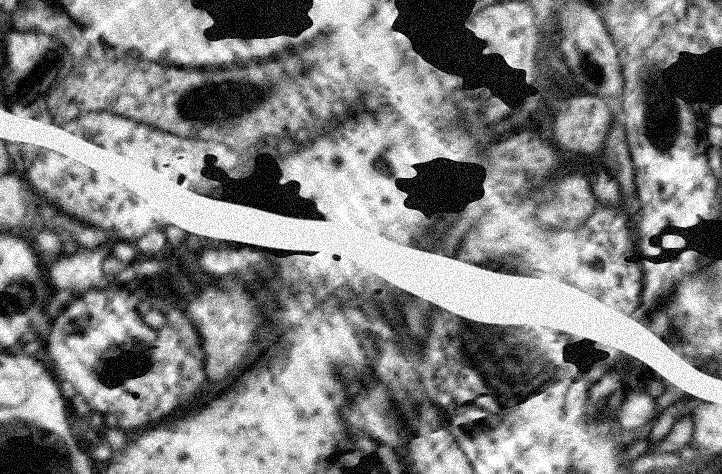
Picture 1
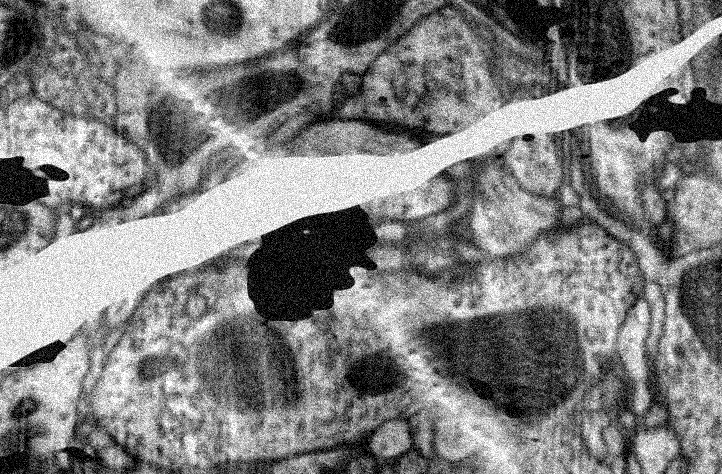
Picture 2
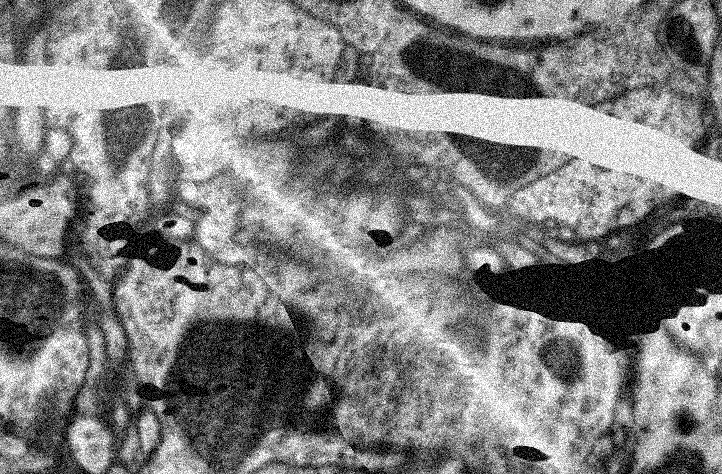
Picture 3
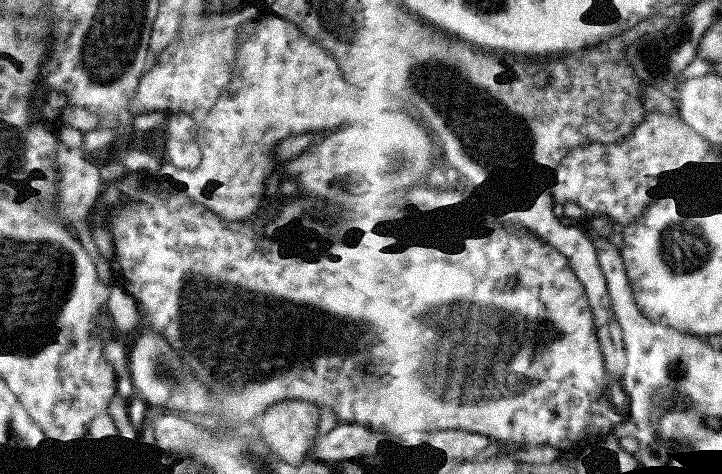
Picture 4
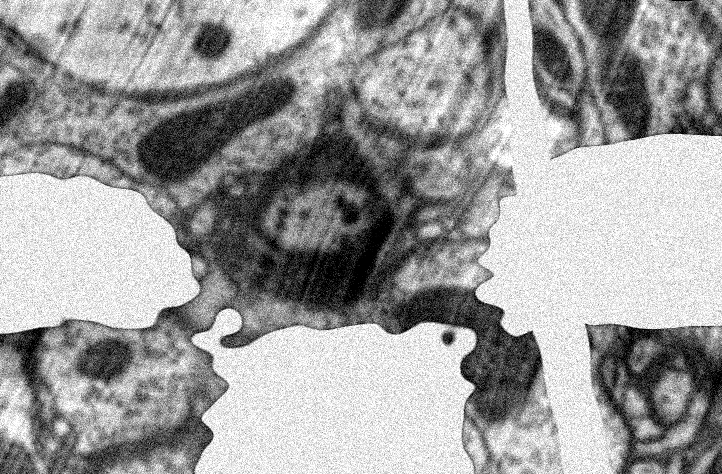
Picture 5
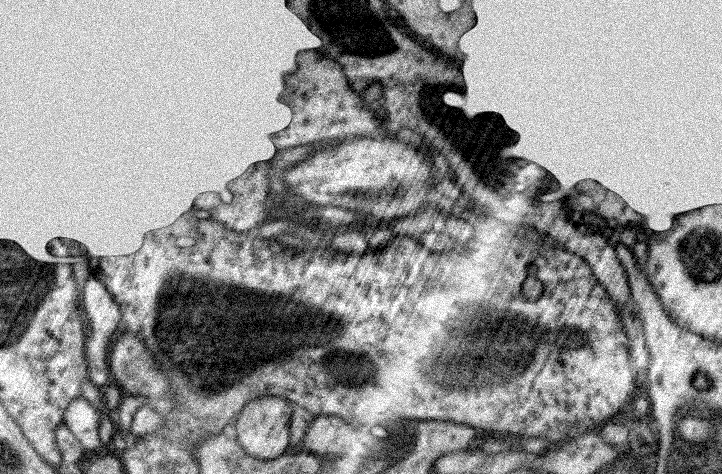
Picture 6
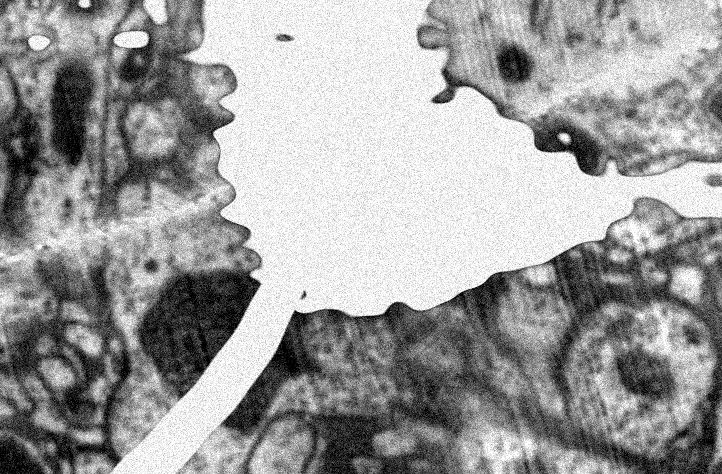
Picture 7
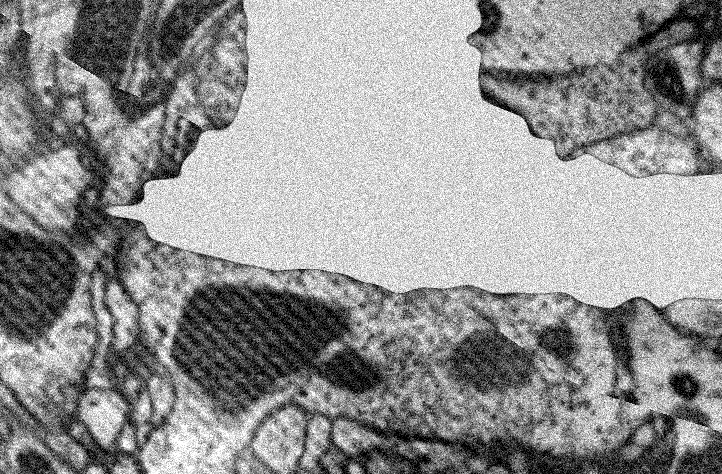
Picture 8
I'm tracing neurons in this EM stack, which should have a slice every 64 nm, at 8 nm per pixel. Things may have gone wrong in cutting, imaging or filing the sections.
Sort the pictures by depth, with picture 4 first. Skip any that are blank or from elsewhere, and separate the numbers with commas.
4, 6, 2, 8, 3, 5, 7, 1

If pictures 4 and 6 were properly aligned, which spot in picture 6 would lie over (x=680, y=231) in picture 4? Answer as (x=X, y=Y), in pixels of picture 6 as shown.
(x=702, y=239)

